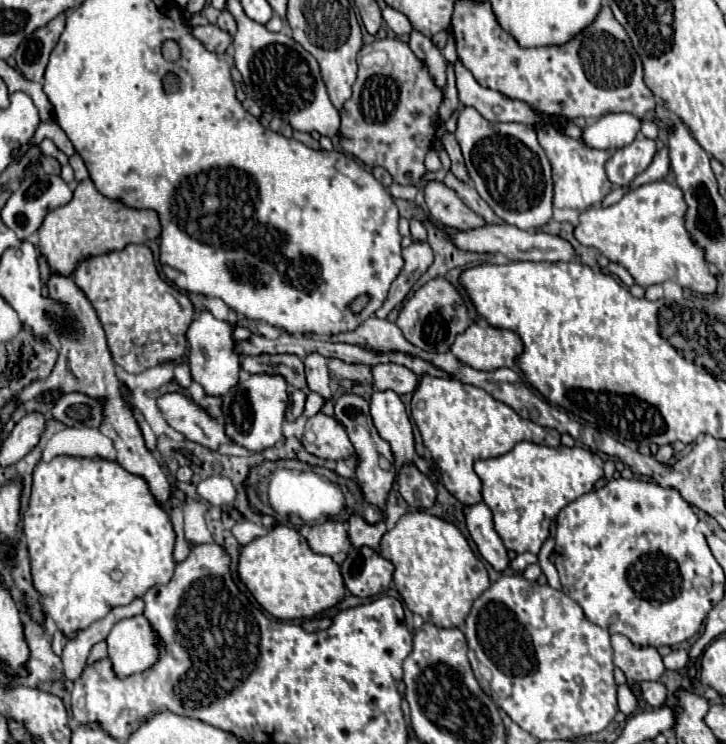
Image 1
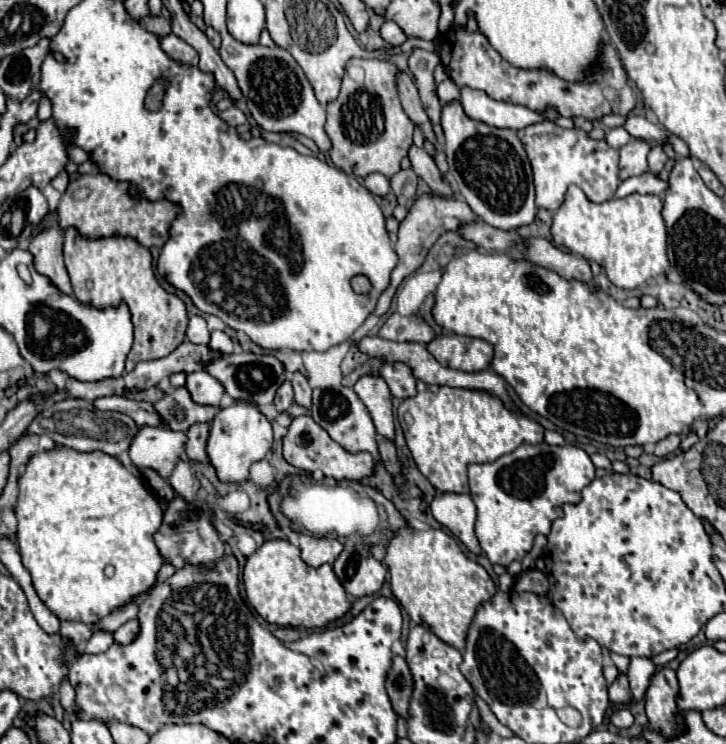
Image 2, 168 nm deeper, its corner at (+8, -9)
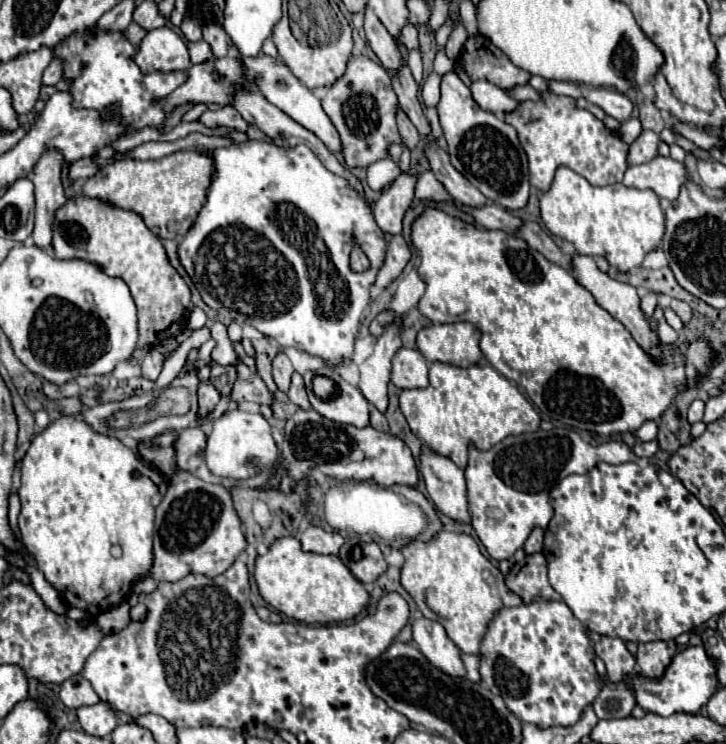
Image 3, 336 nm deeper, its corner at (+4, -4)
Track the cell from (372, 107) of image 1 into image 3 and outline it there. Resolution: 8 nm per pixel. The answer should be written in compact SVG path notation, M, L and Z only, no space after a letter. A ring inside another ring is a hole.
M353 56L347 64L347 72L327 88L323 110L331 118L333 126L341 136L341 152L349 170L389 158L389 146L401 144L401 136L397 130L397 94L391 86L391 78L387 70L373 62L367 56Z

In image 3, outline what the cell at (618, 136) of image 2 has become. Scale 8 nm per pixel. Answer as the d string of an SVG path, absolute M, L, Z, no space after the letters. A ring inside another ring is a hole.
M637 118L625 120L625 122L621 124L621 128L619 128L619 136L621 136L627 144L631 144L639 134L641 134L641 122L637 120Z

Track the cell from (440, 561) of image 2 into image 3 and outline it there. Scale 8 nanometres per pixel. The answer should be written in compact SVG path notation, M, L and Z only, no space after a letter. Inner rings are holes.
M441 530L429 542L411 540L401 552L405 556L401 586L411 594L419 612L429 620L441 622L447 636L465 654L479 654L479 642L499 608L521 604L521 598L505 586L499 568L481 554L477 542L469 534Z

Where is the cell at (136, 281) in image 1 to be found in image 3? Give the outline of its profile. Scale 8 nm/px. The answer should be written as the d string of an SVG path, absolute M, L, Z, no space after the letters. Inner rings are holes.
M73 198L55 214L53 252L59 260L87 260L99 266L107 276L121 278L137 304L139 312L139 342L137 350L147 352L159 344L163 332L185 328L191 308L191 292L185 280L173 270L159 238L143 224L135 212L113 208L101 200Z

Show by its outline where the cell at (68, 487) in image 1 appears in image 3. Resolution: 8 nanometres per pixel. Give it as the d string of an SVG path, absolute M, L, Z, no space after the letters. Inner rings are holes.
M61 416L31 440L21 464L19 534L23 548L67 606L97 616L125 602L135 582L149 576L153 566L155 508L165 492L167 478L145 466L137 452L129 450L117 438L93 432L91 426L85 426L75 416ZM115 544L123 550L121 558L111 556L111 546Z

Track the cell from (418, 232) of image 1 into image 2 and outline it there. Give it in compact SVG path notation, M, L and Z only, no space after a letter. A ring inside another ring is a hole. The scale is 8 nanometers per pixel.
M403 169L391 177L391 191L397 197L397 207L395 207L393 215L399 221L407 215L407 201L413 199L415 189L417 189L417 181L419 181L419 177L411 169Z

